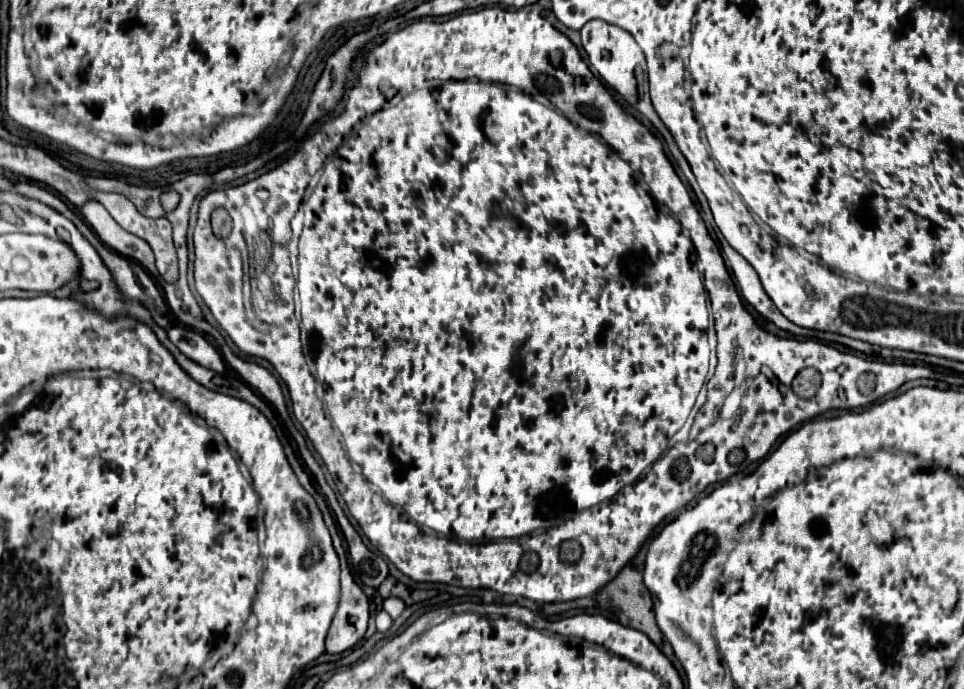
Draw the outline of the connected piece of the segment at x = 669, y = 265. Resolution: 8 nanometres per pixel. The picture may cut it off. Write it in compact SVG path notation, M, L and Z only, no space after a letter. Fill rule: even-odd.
M494 6L494 8L484 8L484 10L478 10L478 12L468 12L468 14L460 14L460 16L454 16L454 18L450 18L450 20L448 20L448 22L435 22L435 21L433 21L433 20L430 20L430 19L418 19L418 20L415 20L415 21L413 21L413 22L412 22L412 23L410 23L410 24L408 24L408 25L406 25L406 26L405 26L405 27L404 27L404 30L398 30L398 32L396 32L396 34L394 34L394 36L390 36L390 38L388 38L388 40L386 40L386 42L384 42L384 44L380 44L380 46L376 46L376 50L372 50L372 52L368 52L368 60L366 60L366 64L364 64L364 70L362 70L362 74L360 74L360 84L358 84L358 86L354 86L354 88L352 88L352 90L350 90L350 94L348 94L348 102L346 102L346 104L345 104L345 109L344 109L344 111L343 111L343 113L342 113L342 114L341 114L341 115L339 115L339 116L338 116L338 118L332 118L332 119L329 119L329 120L327 120L327 121L326 121L326 122L325 122L325 123L323 123L323 124L322 124L322 125L321 125L321 126L320 126L320 128L318 128L318 132L315 132L315 134L312 134L312 136L310 136L310 138L308 138L308 140L306 140L306 142L304 142L304 144L308 144L308 148L306 148L306 149L304 149L304 150L301 150L301 151L300 151L300 152L296 152L296 154L294 154L294 156L292 156L292 158L290 158L290 160L286 160L286 162L284 162L284 164L280 164L280 165L279 165L279 166L278 166L278 167L276 167L276 168L274 168L274 170L272 170L272 171L270 171L270 172L267 172L267 173L266 173L266 174L264 174L264 176L260 176L260 178L256 178L256 180L252 180L252 182L246 182L246 184L242 184L242 186L236 186L236 188L228 188L228 190L214 190L214 192L209 192L209 193L208 193L208 194L206 194L206 195L205 195L205 196L204 196L204 198L202 198L202 202L200 202L200 210L198 210L198 222L196 222L196 228L194 228L194 254L196 254L196 258L194 258L194 280L196 280L196 292L198 292L198 296L200 296L200 298L202 298L202 300L204 300L204 304L206 304L206 306L208 306L208 308L210 308L210 312L212 312L212 316L214 316L214 318L216 318L216 322L218 322L218 324L220 324L220 328L222 328L222 330L224 330L224 332L226 332L226 334L228 334L228 336L230 336L230 338L232 338L232 342L234 342L234 344L236 344L236 346L238 346L238 350L240 350L240 352L244 352L244 354L246 354L246 356L254 356L254 358L262 358L262 360L266 360L266 362L270 362L270 364L272 364L272 366L274 366L274 370L276 370L276 372L278 372L278 376L280 376L280 378L282 378L282 382L284 382L284 384L286 384L286 388L288 388L288 392L290 392L290 400L292 400L292 406L294 406L294 416L296 416L296 420L298 420L298 422L300 422L300 424L302 424L302 428L304 428L304 432L306 432L306 436L308 436L308 440L310 440L310 442L312 442L312 446L314 446L314 450L316 450L316 452L318 452L318 454L320 454L320 458L321 458L321 461L322 461L322 463L323 463L323 465L324 465L324 466L325 466L325 468L326 468L326 469L327 469L327 471L326 471L326 474L325 474L325 478L326 478L326 481L327 481L327 483L328 483L328 484L329 484L329 486L330 486L330 487L331 487L331 488L332 488L332 489L333 489L333 490L334 490L334 492L335 492L335 493L336 493L336 495L337 495L337 497L338 497L338 502L339 502L339 504L341 504L341 505L340 505L340 506L341 506L341 507L342 507L342 509L343 509L343 511L344 511L344 512L345 512L345 514L346 514L346 516L350 516L350 517L352 517L352 516L354 516L354 518L356 518L356 522L358 522L358 524L360 524L360 528L362 528L362 532L364 532L364 534L366 534L366 538L368 538L368 540L370 540L370 544L372 544L372 546L374 546L374 548L376 548L376 550L378 550L378 552L382 552L382 554L384 554L384 556L386 556L386 558L388 558L388 560L390 560L390 562L392 562L392 564L394 564L394 566L396 566L396 568L398 568L398 570L400 570L400 572L402 572L402 574L406 574L406 576L408 576L408 578L412 578L412 580L414 580L414 582L442 582L442 584L452 584L452 586L462 586L462 588L488 588L488 590L494 590L494 592L498 592L498 594L514 594L514 596L524 596L524 598L530 598L530 600L534 600L534 602L538 602L538 604L546 604L546 602L568 602L568 600L576 600L576 598L586 598L586 596L592 596L592 594L596 594L596 592L600 592L600 590L602 590L602 588L604 588L604 586L606 586L606 584L608 584L608 582L612 582L612 580L614 580L614 578L616 578L616 576L618 576L618 572L620 572L620 570L622 570L622 568L624 568L624 566L626 566L626 564L628 564L628 562L630 562L630 560L632 560L632 558L634 558L634 556L636 556L636 552L638 552L638 550L640 550L640 546L642 546L642 544L644 544L644 542L646 542L646 540L648 540L648 536L650 536L650 534L652 534L652 530L654 530L654 528L656 528L656 526L658 526L658 524L660 524L660 522L662 522L662 520L664 520L664 518L666 518L666 516L670 516L670 514L672 514L672 512L676 512L676 510L678 510L678 508L682 508L682 506L686 506L686 504L690 504L690 502L692 502L692 500L696 500L696 498L698 498L698 496L700 496L700 494L702 494L702 492L704 492L704 488L706 488L706 486L710 486L710 484L716 484L716 482L726 482L726 480L728 480L728 478L732 478L732 476L734 476L734 474L738 474L738 472L744 472L744 470L746 470L746 468L748 468L748 464L750 464L750 462L756 462L756 460L762 460L762 458L764 458L764 456L766 456L766 454L768 454L768 452L770 452L770 448L772 448L772 446L774 446L774 442L776 442L776 440L778 440L778 438L780 438L780 436L782 436L782 434L784 434L784 432L790 432L790 430L792 430L792 428L794 428L794 426L796 426L796 424L800 424L800 422L806 422L806 420L812 420L812 418L816 418L816 416L820 416L820 414L824 414L824 412L828 412L828 410L834 410L834 408L836 408L836 410L850 410L850 408L864 408L864 406L868 406L868 404L872 404L872 402L876 402L876 400L878 400L878 398L882 398L882 396L886 396L886 394L888 394L888 392L894 392L894 390L898 390L898 388L900 388L900 386L902 386L902 384L904 384L904 382L908 382L908 381L910 381L910 380L916 380L916 379L921 379L921 378L933 378L933 377L934 377L934 376L935 376L935 375L936 375L936 373L935 373L935 372L934 372L934 370L933 370L933 369L932 369L932 368L931 368L931 367L929 367L929 366L927 366L927 365L924 365L924 364L920 364L920 363L911 363L911 364L909 364L909 363L905 363L905 362L903 362L903 363L902 363L902 362L897 362L897 363L895 363L895 364L886 364L886 362L868 362L868 360L864 360L864 358L860 358L860 356L854 356L854 354L844 354L844 352L838 352L838 350L834 350L834 348L826 348L826 346L820 346L820 344L818 344L818 342L816 342L816 340L790 340L790 338L788 338L788 340L786 340L786 338L778 338L778 336L776 336L776 334L770 334L770 332L766 332L766 330L762 330L762 328L760 328L760 326L758 326L758 324L756 324L756 322L754 322L754 318L752 318L752 314L750 314L750 312L748 312L748 310L746 310L746 308L744 308L744 304L742 304L742 300L740 300L740 296L738 296L738 292L736 292L736 286L734 286L734 282L732 282L732 278L730 278L730 274L728 274L728 270L726 270L726 266L724 266L724 260L722 260L722 256L720 256L720 252L718 252L718 248L716 248L716 244L714 244L714 240L712 240L712 238L710 238L710 234L708 234L708 230L706 230L706 226L704 226L704 222L702 222L702 218L700 218L700 214L698 214L698 210L696 210L696 208L694 208L694 204L692 204L692 200L690 200L690 194L688 194L688 190L686 190L686 186L684 186L684 184L682 184L682 180L680 180L680 178L678 178L678 176L676 176L676 172L674 172L674 168L672 168L672 164L670 164L670 160L668 160L668 158L666 158L666 154L664 154L664 148L662 148L662 142L660 142L660 140L658 140L658 138L656 138L656 136L654 136L654 134L652 134L652 132L650 132L650 130L648 130L648 128L646 128L646 126L644 126L644 124L642 124L642 122L638 122L638 120L636 120L636 118L634 118L634 116L630 116L630 114L628 114L628 112L624 112L624 110L622 110L622 106L620 106L620 104L618 104L618 102L616 102L616 100L614 100L614 96L612 96L612 94L610 94L610 90L608 90L608 88L606 88L606 86L604 86L604 84L602 84L602 82L600 82L600 80L598 80L598 78L596 78L596 76L594 76L594 74L592 74L592 72L590 72L590 68L588 68L588 66L586 66L586 62L584 62L584 60L582 60L582 56L580 56L580 52L578 52L578 48L576 48L576 46L574 46L574 44L572 44L572 42L570 42L570 40L568 40L568 36L566 36L566 34L562 34L562 32L560 32L560 30L556 30L556 28L554 28L554 26L552 26L552 24L550 24L550 22L548 22L548 20L546 20L546 18L542 18L542 16L540 16L540 14L536 14L536 12L524 12L524 10L508 10L508 8L498 8L498 6ZM504 84L516 84L516 88L524 88L524 92L525 92L525 93L528 93L528 94L531 94L531 95L532 95L532 96L528 96L528 94L524 94L524 92L516 92L516 90L514 90L514 88L508 88L508 86L504 86ZM544 104L552 104L552 108L560 108L560 112L564 112L564 116L562 116L562 114L560 114L560 112L556 112L556 110L552 110L552 108L544 108ZM582 128L586 128L586 130L594 130L594 132L596 132L596 134L600 134L600 136L602 136L602 138L604 138L604 140L606 140L606 142L608 142L608 144L612 144L612 146L614 146L614 148L612 148L612 146L608 146L608 144L606 144L606 142L604 142L604 140L600 140L600 138L598 138L598 136L594 136L594 134L590 134L590 132L586 132L586 130L582 130ZM654 198L656 198L656 200L658 200L658 202L662 202L662 204L664 204L664 206L668 206L668 208L670 208L670 210L672 210L672 212L674 212L674 214L676 214L676 216L678 216L678 220L680 220L680 222L678 222L678 220L674 220L674 218L672 218L672 214L670 214L670 210L668 210L668 208L664 208L664 210L663 210L663 209L662 209L662 208L660 208L660 207L661 207L661 206L660 206L660 205L658 205L658 204L656 204L656 200L654 200ZM296 204L301 204L301 206L302 206L302 207L301 207L301 208L299 208L299 209L298 209L298 208L296 208ZM254 206L258 206L258 208L260 208L260 206L263 206L263 207L262 207L262 208L261 208L261 209L262 209L262 218L261 218L261 219L256 219L256 218L255 218L255 217L254 217L254 216L252 216L252 214L260 214L260 210L258 210L258 212L256 212L256 208L254 208ZM216 208L224 208L224 210L226 210L226 212L228 212L228 214L230 214L230 216L231 216L231 218L232 218L232 219L233 219L233 227L232 227L232 231L231 231L231 235L230 235L230 236L229 236L229 237L228 237L228 238L226 238L226 239L224 239L224 240L218 240L218 238L216 238L216 236L214 236L214 234L212 234L212 230L210 230L210 214L212 214L212 212L214 212L214 210L216 210ZM704 289L705 289L705 291L706 291L706 290L708 290L708 296L710 296L710 301L709 301L709 298L708 298L708 301L707 301L707 304L708 304L708 308L709 308L709 312L711 312L711 307L710 307L710 306L712 306L712 314L714 314L714 318L713 318L713 316L712 316L712 315L711 315L711 316L710 316L710 325L709 325L709 312L708 312L708 310L706 310L706 293L707 293L707 291L706 291L706 292L704 292ZM740 355L741 355L741 358L742 358L742 360L744 360L744 364L746 364L746 370L752 370L752 372L750 372L750 374L752 374L752 376L748 376L748 390L746 390L746 394L748 394L748 398L744 398L744 402L742 402L742 406L741 406L741 401L742 401L742 400L739 400L739 382L738 382L738 381L732 381L732 379L733 379L733 378L734 378L734 376L735 376L735 370L736 370L736 364L737 364L737 362L740 362ZM798 364L812 364L812 366L814 366L814 368L816 368L816 370L820 370L820 374L822 374L822 386L820 386L820 390L818 390L818 394L816 394L816 396L814 396L814 398L812 398L812 400L802 400L802 398L798 398L798 396L796 396L796 394L794 394L794 392L792 392L792 390L790 390L790 386L788 386L788 380L792 380L792 378L794 378L794 376L796 376L796 372L798 372ZM760 366L768 366L768 368L770 368L770 370L772 370L772 374L774 374L774 380L768 380L768 378L766 378L766 376L764 376L764 374L762 374L762 370L760 370ZM868 385L869 385L869 386L870 386L870 387L871 387L871 392L870 392L870 393L868 393L868 392L867 392L867 394L866 394L866 391L864 391L864 390L865 390L865 389L866 389L866 388L865 388L865 387L866 387L866 386L868 386ZM654 450L659 450L659 451L665 451L665 452L666 452L666 451L667 451L667 450L668 450L668 452L666 452L666 454L664 454L664 456L656 456L656 452L654 452ZM566 540L576 540L576 542L578 542L578 544L580 544L580 546L582 546L582 556L580 556L580 562L576 562L576 564L566 564L566 562L562 562L562 560L560 560L560 558L558 558L558 550L560 550L560 544L562 544L562 542L566 542ZM528 554L536 554L536 556L538 556L538 564L536 564L536 568L534 568L534 570L530 570L530 566L532 566L532 564L522 564L522 560L524 560L524 556L528 556Z

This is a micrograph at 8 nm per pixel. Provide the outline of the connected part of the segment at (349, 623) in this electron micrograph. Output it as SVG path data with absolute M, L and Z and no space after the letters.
M342 562L342 600L326 636L326 652L342 654L350 650L366 632L370 604L362 588L352 580L348 566Z

